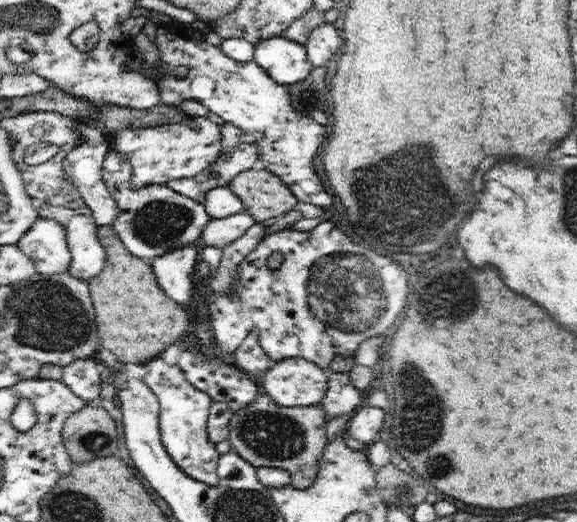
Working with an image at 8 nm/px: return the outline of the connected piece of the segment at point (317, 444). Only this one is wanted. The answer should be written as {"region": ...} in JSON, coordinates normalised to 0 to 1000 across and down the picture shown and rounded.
{"region":[[[452,747],[437,774],[404,789],[395,818],[402,864],[438,895],[494,898],[504,910],[503,929],[515,939],[536,935],[546,923],[553,885],[568,847],[565,785],[556,772],[530,780],[492,780]]]}

